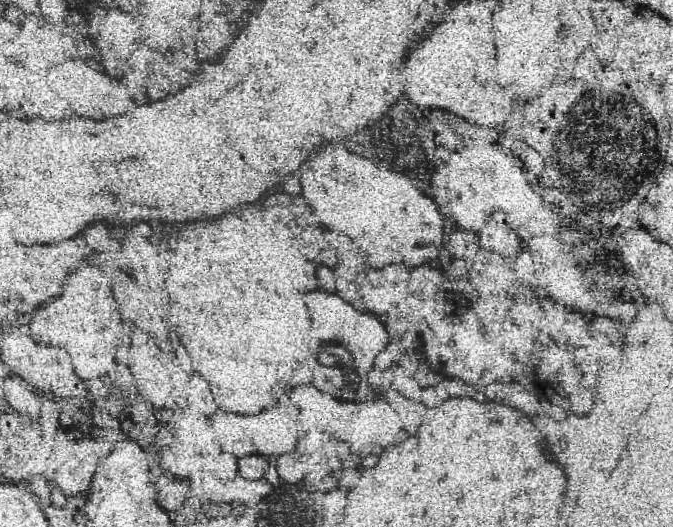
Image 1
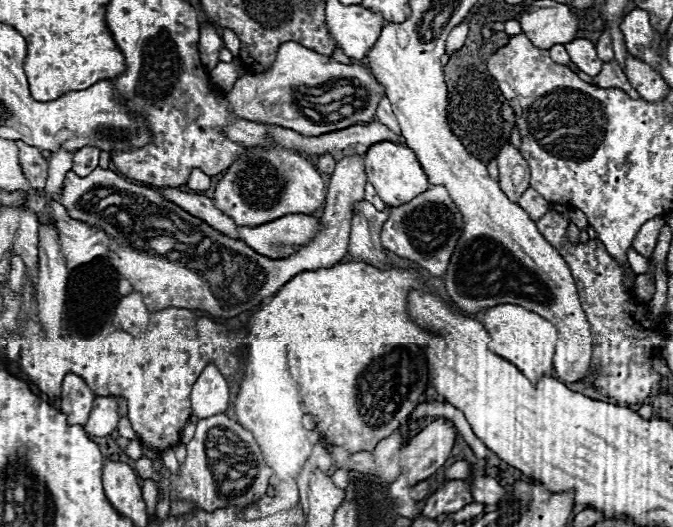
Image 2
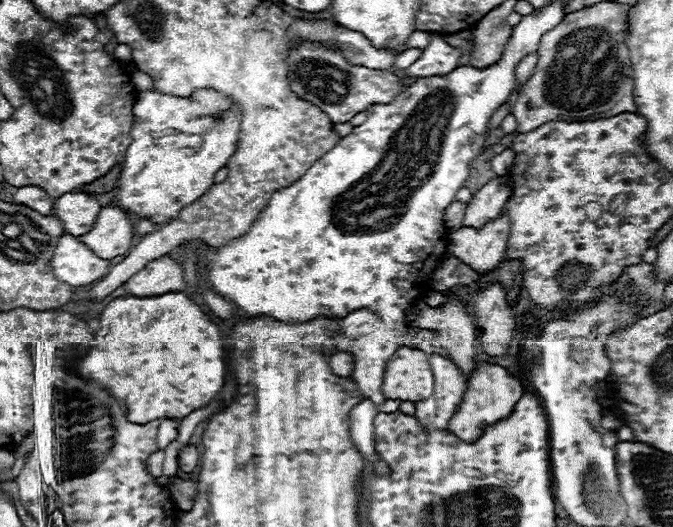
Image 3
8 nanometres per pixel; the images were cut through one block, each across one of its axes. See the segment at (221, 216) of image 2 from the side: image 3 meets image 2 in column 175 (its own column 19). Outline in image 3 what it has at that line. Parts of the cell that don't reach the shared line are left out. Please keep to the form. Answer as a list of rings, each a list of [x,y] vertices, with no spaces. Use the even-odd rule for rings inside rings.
[[[22,186],[22,188],[18,188],[18,192],[14,194],[14,202],[26,204],[32,210],[44,214],[44,216],[54,214],[54,198],[46,190],[38,188],[38,186]]]

